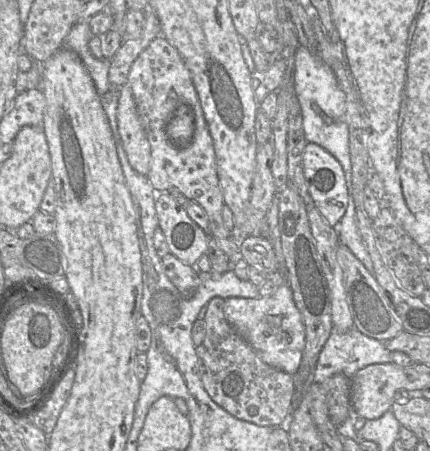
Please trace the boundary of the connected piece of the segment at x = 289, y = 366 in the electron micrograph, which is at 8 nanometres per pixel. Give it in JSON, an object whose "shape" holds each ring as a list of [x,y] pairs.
{"shape":[[[288,283],[277,286],[268,296],[226,298],[223,310],[228,323],[250,344],[264,363],[290,375],[297,373],[305,348],[306,334],[301,313],[295,305]]]}

